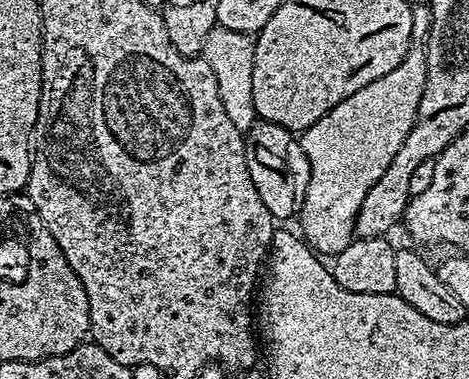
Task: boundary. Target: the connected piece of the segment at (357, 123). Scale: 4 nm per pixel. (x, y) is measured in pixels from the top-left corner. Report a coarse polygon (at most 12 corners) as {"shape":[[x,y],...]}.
{"shape":[[426,52],[301,132],[311,181],[296,222],[319,256],[404,145]]}

